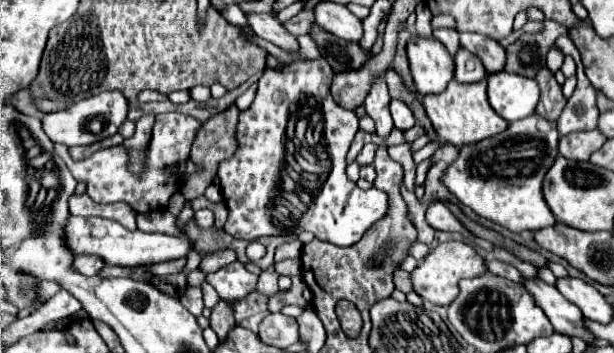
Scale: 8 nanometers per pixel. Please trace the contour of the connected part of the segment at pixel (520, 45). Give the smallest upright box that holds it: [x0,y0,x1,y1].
[505,19,565,77]

